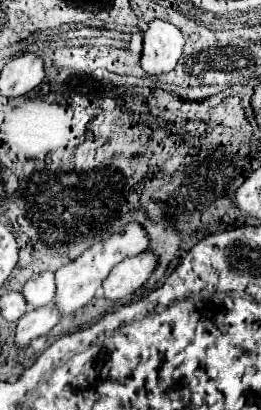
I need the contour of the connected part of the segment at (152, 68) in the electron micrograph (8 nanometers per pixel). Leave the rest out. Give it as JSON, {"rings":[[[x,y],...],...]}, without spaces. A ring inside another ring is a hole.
{"rings":[[[161,19],[151,21],[143,33],[141,67],[149,75],[169,73],[183,55],[183,45],[183,35],[175,25]]]}

